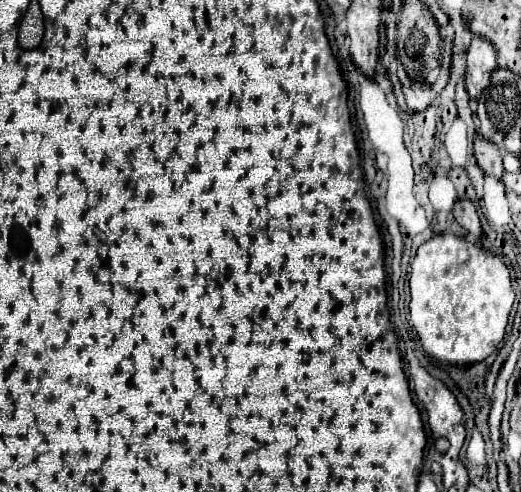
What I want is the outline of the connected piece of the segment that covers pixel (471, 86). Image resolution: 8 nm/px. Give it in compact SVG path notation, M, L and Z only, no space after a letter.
M474 36L466 58L466 90L470 98L476 98L490 84L490 76L496 70L496 50L486 38Z

